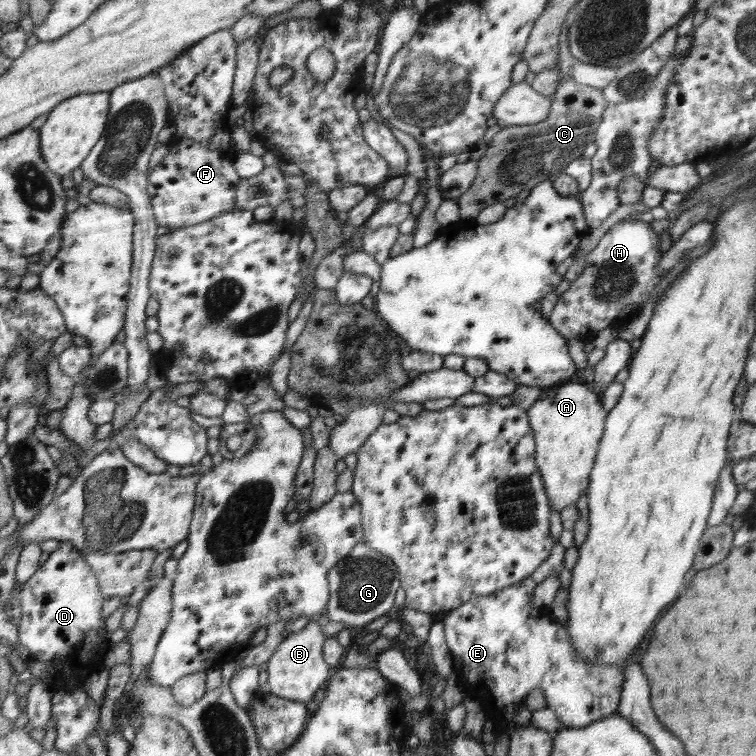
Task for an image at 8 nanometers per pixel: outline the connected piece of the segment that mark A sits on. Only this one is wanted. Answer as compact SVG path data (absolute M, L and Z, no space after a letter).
M568 382L542 390L541 396L527 411L536 439L536 466L552 509L559 513L586 493L591 470L598 457L605 432L606 410L592 388Z

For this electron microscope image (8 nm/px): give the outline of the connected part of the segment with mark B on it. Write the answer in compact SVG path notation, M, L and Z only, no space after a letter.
M309 621L301 630L284 637L267 660L268 676L264 686L268 692L300 702L312 700L312 694L322 686L324 680L329 680L328 676L330 676L329 664L325 658L322 658L322 644L325 644L326 640L326 634L318 621Z

